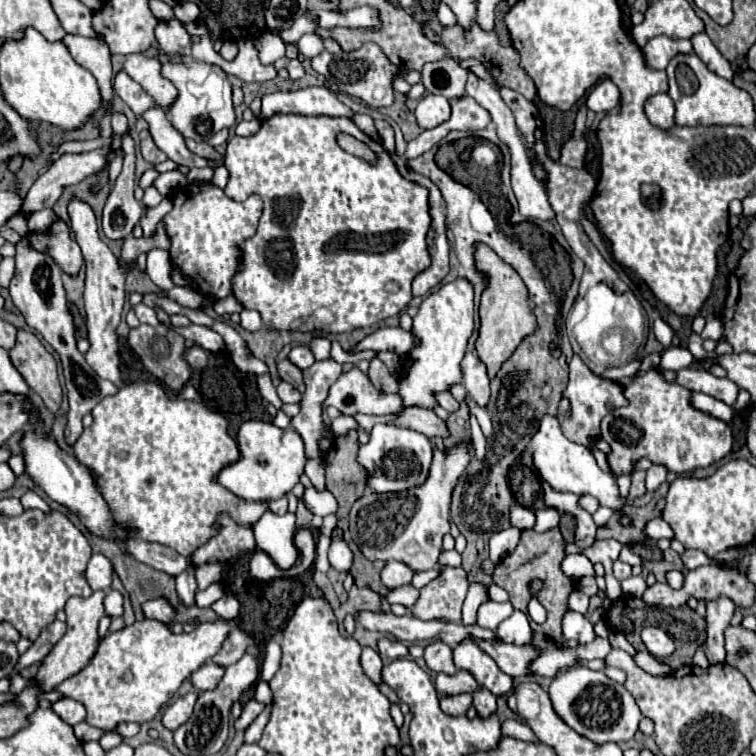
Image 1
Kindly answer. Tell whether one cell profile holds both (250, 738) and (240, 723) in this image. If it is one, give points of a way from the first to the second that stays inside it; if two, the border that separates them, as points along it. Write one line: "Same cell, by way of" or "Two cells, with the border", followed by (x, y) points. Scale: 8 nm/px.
Two cells, with the border (245, 731), (255, 721), (255, 718), (258, 718), (261, 715), (264, 706)

